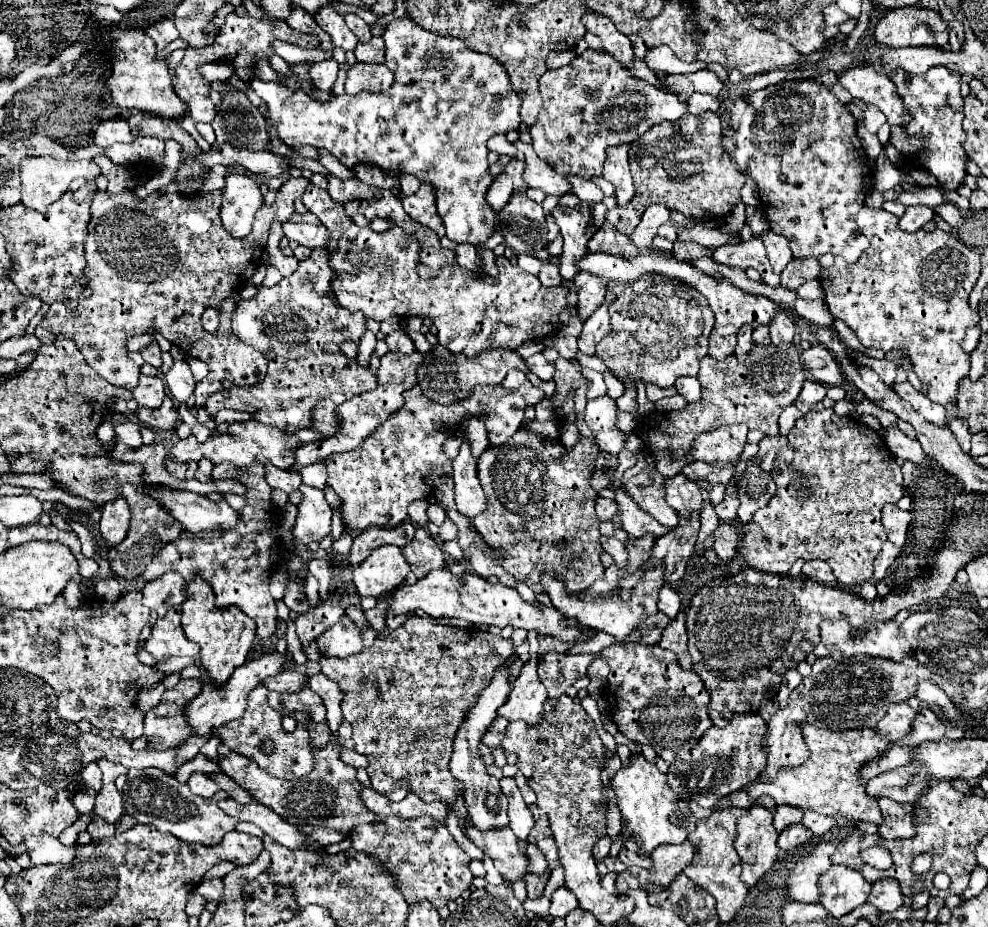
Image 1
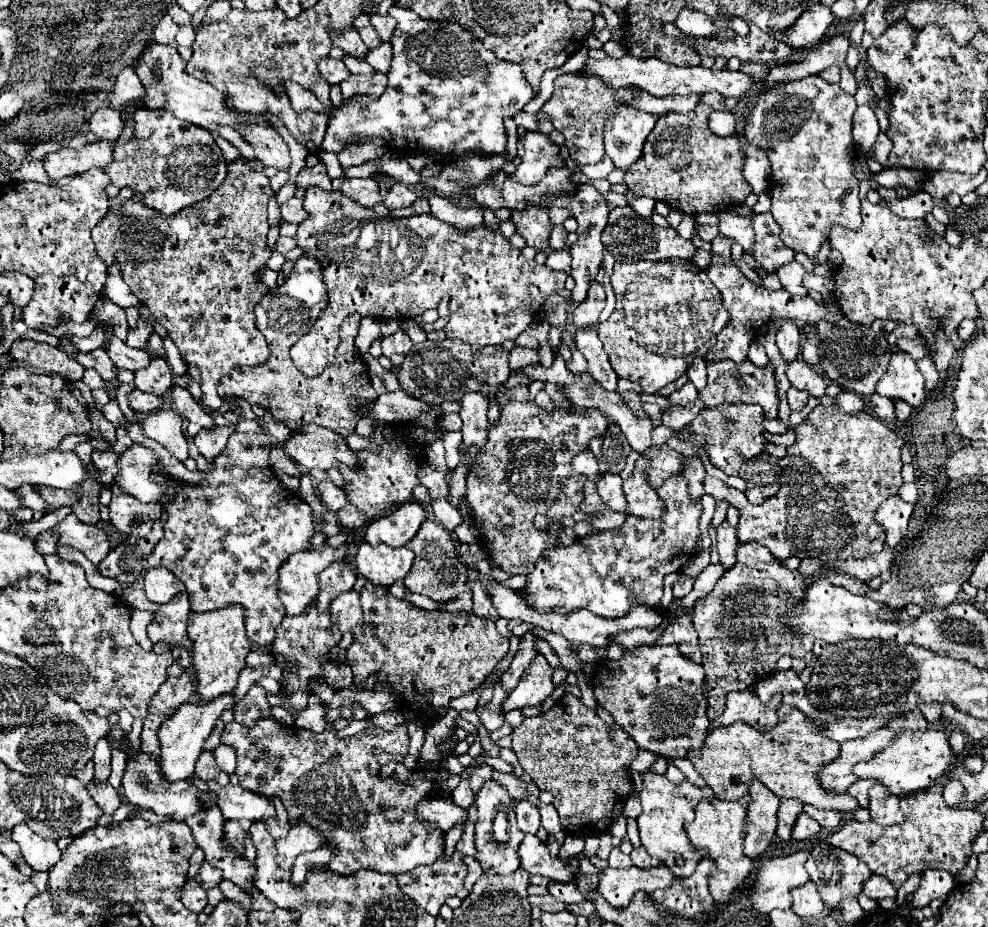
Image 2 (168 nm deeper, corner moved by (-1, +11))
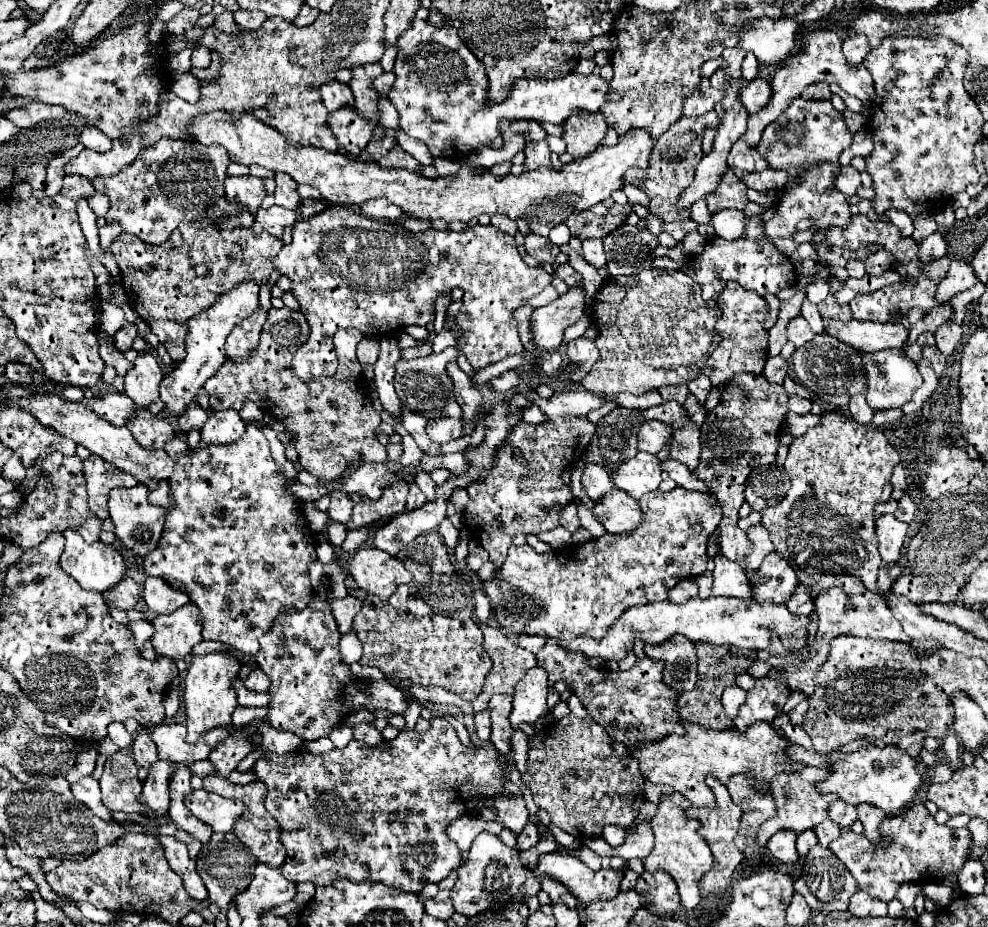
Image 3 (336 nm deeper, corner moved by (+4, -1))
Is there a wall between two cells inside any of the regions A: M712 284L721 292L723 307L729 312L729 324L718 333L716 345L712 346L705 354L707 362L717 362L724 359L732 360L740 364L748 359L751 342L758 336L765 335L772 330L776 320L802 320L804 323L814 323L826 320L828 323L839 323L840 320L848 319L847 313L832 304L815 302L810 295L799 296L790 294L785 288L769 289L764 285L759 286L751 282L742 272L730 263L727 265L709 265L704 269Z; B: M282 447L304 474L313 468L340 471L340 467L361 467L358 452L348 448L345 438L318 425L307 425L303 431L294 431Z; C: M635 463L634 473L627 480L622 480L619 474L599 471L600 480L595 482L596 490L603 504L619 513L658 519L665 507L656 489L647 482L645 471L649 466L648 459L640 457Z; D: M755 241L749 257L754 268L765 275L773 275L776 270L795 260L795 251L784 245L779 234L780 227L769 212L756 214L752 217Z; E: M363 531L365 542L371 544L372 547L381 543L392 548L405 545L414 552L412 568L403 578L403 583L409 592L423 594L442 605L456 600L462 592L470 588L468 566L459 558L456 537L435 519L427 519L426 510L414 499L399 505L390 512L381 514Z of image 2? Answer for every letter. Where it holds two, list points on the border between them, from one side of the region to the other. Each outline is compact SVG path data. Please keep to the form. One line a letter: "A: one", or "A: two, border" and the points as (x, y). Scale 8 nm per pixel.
A: one
B: one
C: two, border (623, 480), (622, 490), (625, 512)
D: one
E: two, border (427, 519), (415, 532), (404, 544)

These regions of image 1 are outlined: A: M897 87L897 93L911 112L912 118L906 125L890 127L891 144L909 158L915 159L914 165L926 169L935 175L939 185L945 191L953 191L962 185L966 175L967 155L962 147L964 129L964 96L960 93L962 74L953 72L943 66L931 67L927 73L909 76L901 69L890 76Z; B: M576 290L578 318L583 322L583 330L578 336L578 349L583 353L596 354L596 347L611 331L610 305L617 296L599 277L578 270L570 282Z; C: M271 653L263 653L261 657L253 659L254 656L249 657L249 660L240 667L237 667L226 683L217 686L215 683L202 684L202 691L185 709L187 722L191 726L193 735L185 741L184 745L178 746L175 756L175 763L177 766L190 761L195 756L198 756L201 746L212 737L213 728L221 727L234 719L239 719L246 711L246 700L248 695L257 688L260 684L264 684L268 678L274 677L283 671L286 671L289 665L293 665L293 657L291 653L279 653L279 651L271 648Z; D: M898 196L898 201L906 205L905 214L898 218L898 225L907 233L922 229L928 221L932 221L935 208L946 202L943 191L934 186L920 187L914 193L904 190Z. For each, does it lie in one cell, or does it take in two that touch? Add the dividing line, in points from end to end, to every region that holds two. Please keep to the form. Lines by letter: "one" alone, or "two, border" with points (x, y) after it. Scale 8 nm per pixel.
A: one
B: two, border (606, 288), (601, 304), (585, 322)
C: one
D: two, border (906, 207), (922, 204), (933, 210)

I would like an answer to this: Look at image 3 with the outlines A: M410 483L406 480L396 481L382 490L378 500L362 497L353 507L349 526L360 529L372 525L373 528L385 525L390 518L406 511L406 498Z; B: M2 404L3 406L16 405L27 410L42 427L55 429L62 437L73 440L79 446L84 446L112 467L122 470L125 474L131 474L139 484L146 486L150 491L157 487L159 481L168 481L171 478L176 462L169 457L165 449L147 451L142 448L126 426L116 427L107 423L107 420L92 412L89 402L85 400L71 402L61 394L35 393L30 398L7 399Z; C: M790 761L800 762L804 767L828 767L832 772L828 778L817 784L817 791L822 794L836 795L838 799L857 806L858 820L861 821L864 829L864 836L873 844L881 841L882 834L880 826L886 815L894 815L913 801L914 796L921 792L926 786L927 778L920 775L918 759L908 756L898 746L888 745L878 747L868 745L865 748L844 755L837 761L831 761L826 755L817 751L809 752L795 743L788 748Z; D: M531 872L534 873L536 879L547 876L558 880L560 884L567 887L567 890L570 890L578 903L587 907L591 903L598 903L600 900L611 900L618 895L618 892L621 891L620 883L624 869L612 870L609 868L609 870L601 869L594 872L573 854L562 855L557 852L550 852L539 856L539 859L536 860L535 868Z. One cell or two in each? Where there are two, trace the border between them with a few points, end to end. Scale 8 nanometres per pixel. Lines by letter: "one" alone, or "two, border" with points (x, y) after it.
A: one
B: one
C: two, border (856, 805), (863, 802), (872, 803), (886, 814)
D: one

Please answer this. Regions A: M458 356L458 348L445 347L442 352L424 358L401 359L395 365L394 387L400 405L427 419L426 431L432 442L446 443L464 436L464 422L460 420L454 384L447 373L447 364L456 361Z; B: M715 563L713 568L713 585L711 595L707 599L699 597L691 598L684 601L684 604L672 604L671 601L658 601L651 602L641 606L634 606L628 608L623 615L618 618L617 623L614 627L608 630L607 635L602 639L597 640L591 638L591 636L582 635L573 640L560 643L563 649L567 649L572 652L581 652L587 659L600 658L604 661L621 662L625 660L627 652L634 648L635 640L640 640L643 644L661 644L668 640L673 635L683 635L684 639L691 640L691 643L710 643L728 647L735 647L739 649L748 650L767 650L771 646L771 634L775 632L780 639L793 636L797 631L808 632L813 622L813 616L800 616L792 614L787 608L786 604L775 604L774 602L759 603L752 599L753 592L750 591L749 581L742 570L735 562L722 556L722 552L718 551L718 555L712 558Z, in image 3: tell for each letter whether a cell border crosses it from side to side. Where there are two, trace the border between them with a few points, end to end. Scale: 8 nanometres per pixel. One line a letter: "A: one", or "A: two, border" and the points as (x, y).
A: two, border (427, 419), (441, 416), (451, 416), (459, 419)
B: two, border (711, 595), (739, 597), (747, 602), (753, 600)

